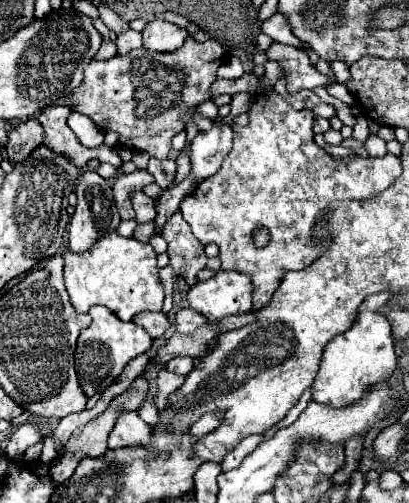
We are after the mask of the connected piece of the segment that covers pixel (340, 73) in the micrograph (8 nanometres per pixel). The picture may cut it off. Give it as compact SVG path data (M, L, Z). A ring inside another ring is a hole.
M333 61L333 63L331 63L331 69L333 69L333 73L335 73L335 77L337 77L337 81L339 81L341 85L349 81L349 67L347 67L343 61Z

